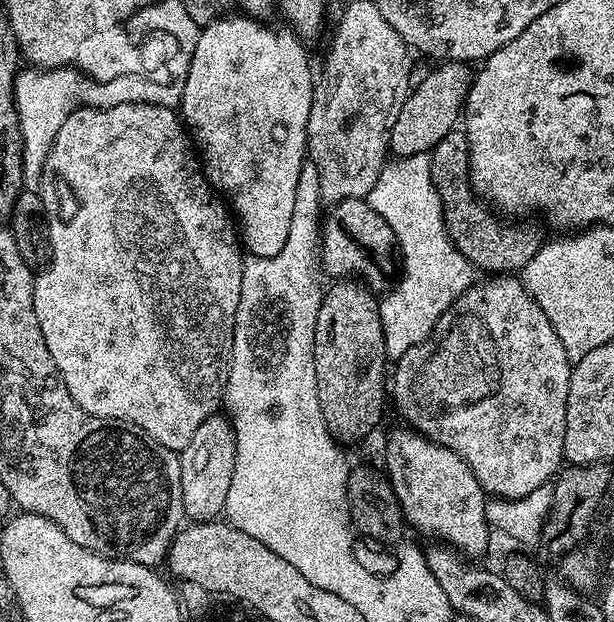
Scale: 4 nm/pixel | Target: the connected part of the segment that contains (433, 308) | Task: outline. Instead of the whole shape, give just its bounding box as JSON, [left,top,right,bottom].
[366,154,474,360]

